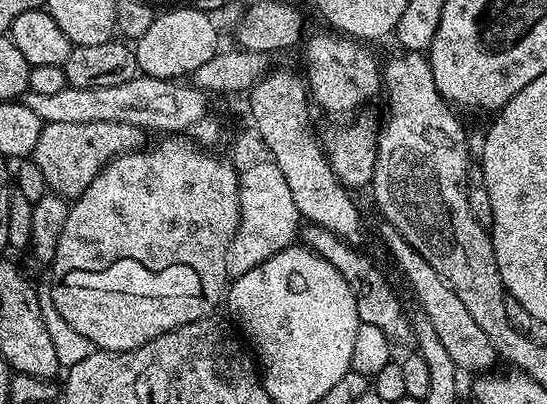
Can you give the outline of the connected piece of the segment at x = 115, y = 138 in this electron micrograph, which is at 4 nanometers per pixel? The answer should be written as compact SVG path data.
M95 122L94 124L46 124L38 144L30 155L31 161L42 168L49 191L63 198L75 200L98 176L101 165L131 150L143 150L146 132L134 124L121 122Z

